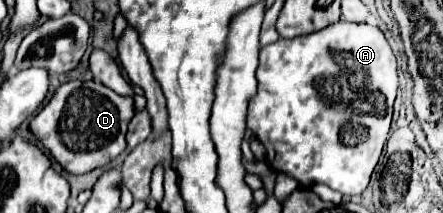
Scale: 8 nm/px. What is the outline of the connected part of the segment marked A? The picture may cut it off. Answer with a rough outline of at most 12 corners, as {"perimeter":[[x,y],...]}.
{"perimeter":[[338,21],[260,51],[248,129],[300,187],[360,195],[396,57]]}

